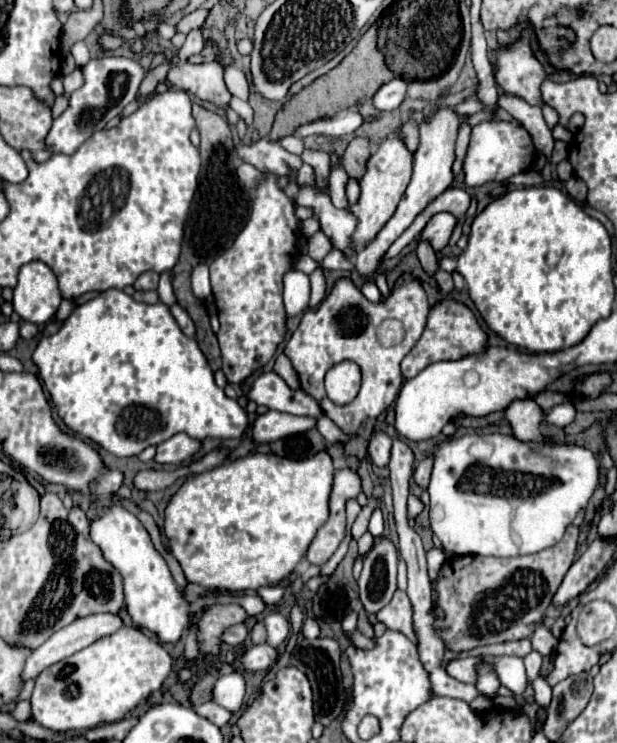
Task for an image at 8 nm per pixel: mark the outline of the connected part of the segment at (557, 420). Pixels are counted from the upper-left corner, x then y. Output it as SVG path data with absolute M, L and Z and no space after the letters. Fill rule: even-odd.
M565 402L565 404L559 404L555 408L551 408L547 414L545 414L545 422L547 424L555 424L555 426L567 426L569 422L573 422L575 418L575 408L571 402Z

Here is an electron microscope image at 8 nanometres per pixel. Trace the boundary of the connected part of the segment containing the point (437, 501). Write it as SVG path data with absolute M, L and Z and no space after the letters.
M467 434L459 438L449 438L443 446L437 448L435 452L435 466L429 482L429 520L431 520L431 530L435 536L441 540L443 548L453 552L453 554L481 554L481 556L523 556L523 554L535 554L539 550L545 550L549 546L555 546L567 528L567 524L573 522L575 514L587 506L589 498L593 496L595 488L599 482L599 472L597 472L597 460L595 456L581 446L567 446L567 444L555 444L555 446L539 446L535 442L519 442L517 438L503 436L503 434L489 434L489 436L477 436L477 434Z

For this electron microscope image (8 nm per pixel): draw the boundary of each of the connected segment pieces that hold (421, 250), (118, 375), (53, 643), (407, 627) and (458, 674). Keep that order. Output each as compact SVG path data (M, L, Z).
M419 242L419 246L417 246L417 256L419 256L421 266L423 266L423 270L427 272L427 276L433 278L433 276L437 274L437 270L439 270L439 262L437 262L435 250L433 250L427 242Z
M105 290L97 298L77 306L55 334L41 338L33 352L33 362L63 422L121 458L137 456L147 446L157 446L179 432L197 440L229 440L241 438L249 426L245 408L217 388L195 338L187 338L179 330L169 306L163 302L135 302L123 290Z
M95 614L79 618L73 624L61 628L43 646L31 652L21 672L21 684L25 684L31 678L37 678L41 670L45 670L47 666L79 652L81 648L93 644L95 640L117 632L121 626L123 622L115 614Z
M397 590L393 600L377 612L377 620L385 624L387 630L397 630L417 644L417 634L413 634L413 606L409 606L407 592Z
M469 656L469 658L463 658L463 660L451 660L449 666L447 666L447 674L461 680L461 682L475 684L477 678L479 678L477 666L483 664L483 662L485 660L481 656Z

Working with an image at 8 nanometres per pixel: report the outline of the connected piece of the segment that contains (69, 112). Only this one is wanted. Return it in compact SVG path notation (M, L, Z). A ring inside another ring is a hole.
M103 56L91 60L83 68L85 84L77 92L69 96L69 108L53 120L53 128L45 138L47 148L53 154L73 154L87 138L91 138L95 132L103 130L105 124L119 116L121 110L137 98L139 86L145 76L145 68L133 60L133 58L119 58L119 56Z

